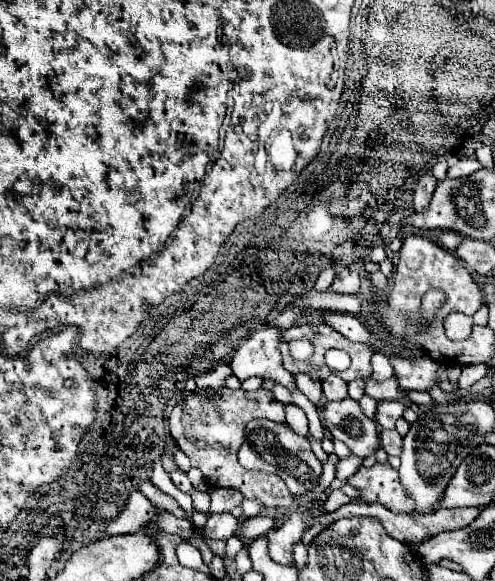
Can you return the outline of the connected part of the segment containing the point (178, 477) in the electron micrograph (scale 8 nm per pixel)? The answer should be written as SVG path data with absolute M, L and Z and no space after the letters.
M174 470L174 472L170 474L170 478L172 478L172 482L174 482L182 492L190 494L188 490L192 488L192 484L190 484L190 480L188 480L188 474L186 474L186 472L182 472L182 470Z

